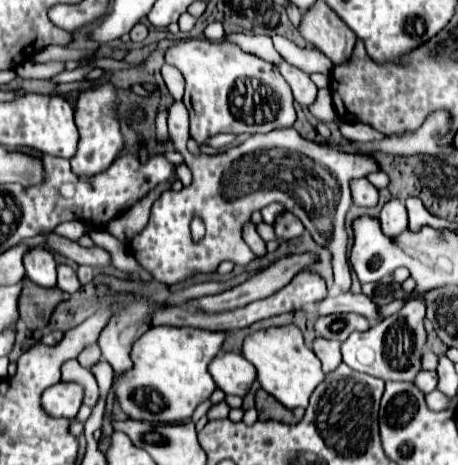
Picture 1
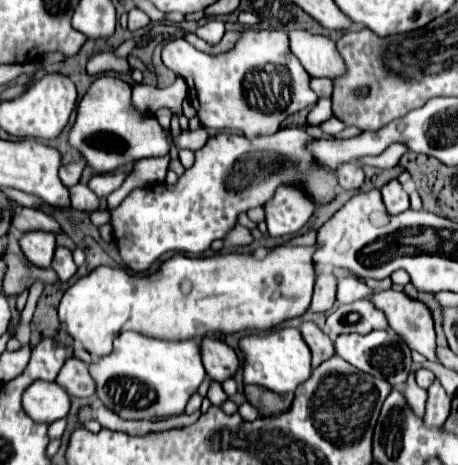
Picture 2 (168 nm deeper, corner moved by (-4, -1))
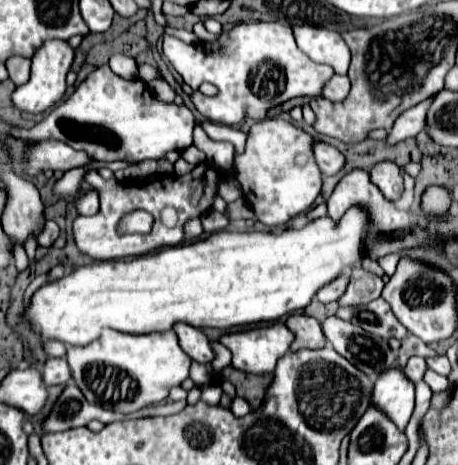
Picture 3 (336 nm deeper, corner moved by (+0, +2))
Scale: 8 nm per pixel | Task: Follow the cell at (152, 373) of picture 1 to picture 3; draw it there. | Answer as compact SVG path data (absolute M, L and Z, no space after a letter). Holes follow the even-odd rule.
M106 328L96 342L92 342L88 346L70 346L66 350L66 360L72 370L72 380L82 390L82 394L86 396L88 402L100 404L104 408L110 408L110 410L122 412L122 414L132 414L144 406L164 402L168 398L168 390L172 386L182 384L182 380L186 380L188 372L190 372L190 358L180 348L178 338L172 330L136 336L136 334L124 334L124 332Z

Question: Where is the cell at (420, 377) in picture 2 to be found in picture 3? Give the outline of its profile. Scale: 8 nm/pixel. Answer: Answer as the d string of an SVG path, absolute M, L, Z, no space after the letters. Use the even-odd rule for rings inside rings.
M414 356L414 358L408 358L408 364L404 366L404 374L412 380L412 382L420 382L422 376L426 372L426 362L424 358L420 356Z

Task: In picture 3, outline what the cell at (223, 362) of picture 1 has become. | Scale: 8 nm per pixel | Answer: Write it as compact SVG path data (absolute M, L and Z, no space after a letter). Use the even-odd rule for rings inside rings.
M176 322L176 328L172 328L178 336L178 342L182 346L182 350L196 362L212 362L214 360L214 352L210 348L210 340L208 336L194 326L186 326L184 322Z

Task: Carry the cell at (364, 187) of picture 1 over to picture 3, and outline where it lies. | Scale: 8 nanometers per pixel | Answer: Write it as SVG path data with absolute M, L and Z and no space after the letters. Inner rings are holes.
M314 140L312 152L314 152L316 164L320 166L320 172L326 174L326 176L336 174L336 172L344 166L344 156L342 156L334 146L330 146L330 144L326 144L326 142Z

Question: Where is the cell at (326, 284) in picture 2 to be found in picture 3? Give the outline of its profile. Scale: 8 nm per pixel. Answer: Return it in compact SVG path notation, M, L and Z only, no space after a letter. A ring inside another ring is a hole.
M338 276L334 282L330 282L328 286L324 286L318 294L316 294L316 298L320 300L320 302L324 302L324 304L328 304L328 302L334 302L334 300L338 300L342 294L344 294L344 288L348 286L348 276Z

